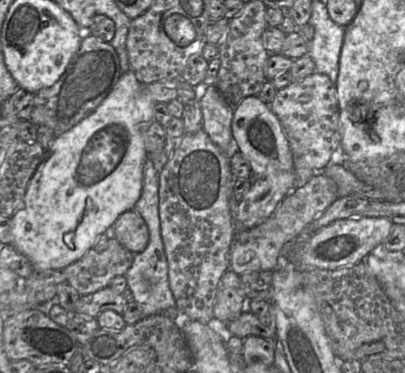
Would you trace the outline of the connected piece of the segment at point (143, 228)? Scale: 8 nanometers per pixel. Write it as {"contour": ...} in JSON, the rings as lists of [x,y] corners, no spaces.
{"contour":[[[134,209],[122,213],[114,223],[116,239],[132,253],[143,252],[149,243],[149,229]]]}

